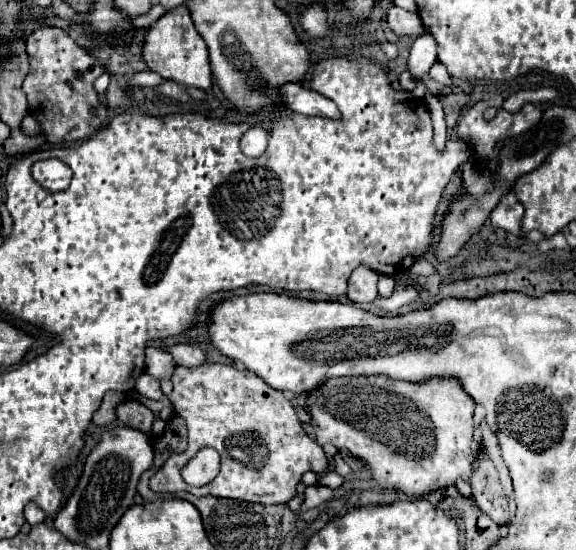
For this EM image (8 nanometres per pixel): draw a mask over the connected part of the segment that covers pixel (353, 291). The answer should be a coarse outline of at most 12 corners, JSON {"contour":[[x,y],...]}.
{"contour":[[358,267],[348,281],[348,297],[372,303],[378,297],[378,273]]}

